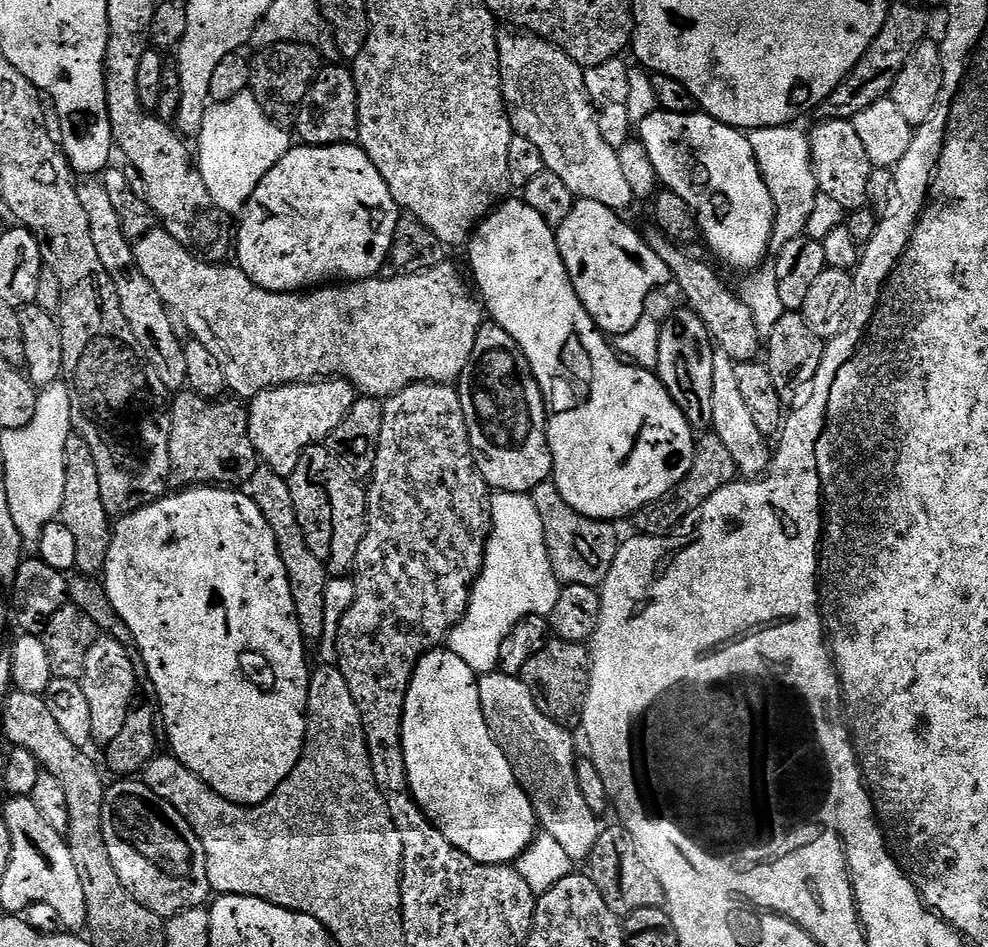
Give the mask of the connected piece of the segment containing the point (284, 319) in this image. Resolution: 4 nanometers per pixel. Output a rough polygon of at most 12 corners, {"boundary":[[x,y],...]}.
{"boundary":[[171,231],[132,253],[227,391],[455,385],[482,304],[451,262],[259,288]]}

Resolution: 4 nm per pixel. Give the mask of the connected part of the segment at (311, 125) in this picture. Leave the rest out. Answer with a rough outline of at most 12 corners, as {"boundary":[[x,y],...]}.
{"boundary":[[324,66],[295,135],[321,148],[359,141],[351,67]]}

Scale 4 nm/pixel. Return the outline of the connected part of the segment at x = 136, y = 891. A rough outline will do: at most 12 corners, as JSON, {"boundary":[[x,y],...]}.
{"boundary":[[140,778],[104,789],[118,882],[171,918],[212,887],[198,834]]}

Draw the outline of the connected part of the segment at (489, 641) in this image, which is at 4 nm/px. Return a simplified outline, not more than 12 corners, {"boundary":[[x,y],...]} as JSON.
{"boundary":[[496,492],[484,565],[447,647],[497,671],[561,587],[531,495]]}

